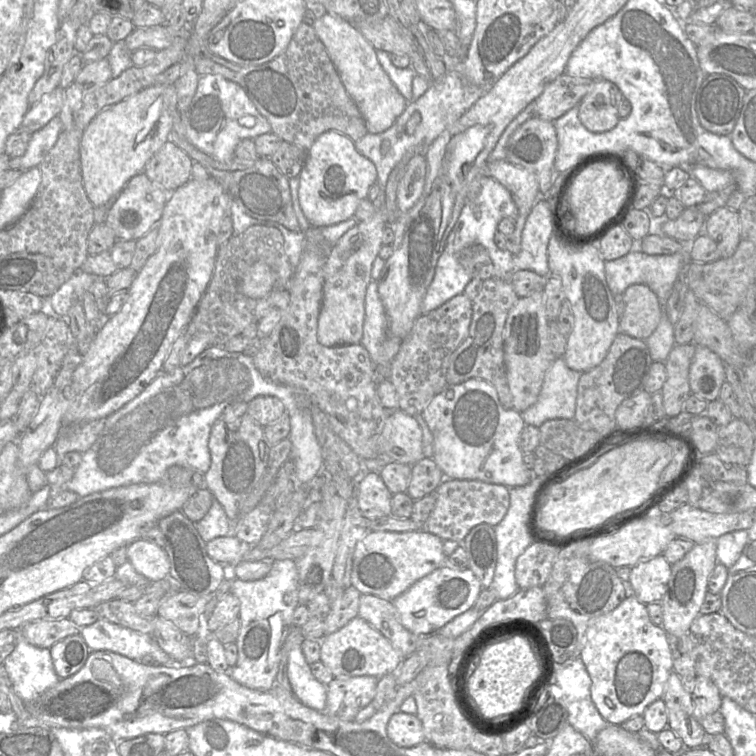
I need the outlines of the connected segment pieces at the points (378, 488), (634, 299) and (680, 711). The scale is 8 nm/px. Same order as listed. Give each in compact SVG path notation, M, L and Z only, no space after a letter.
M364 472L357 481L359 509L368 521L390 516L392 497L380 472Z
M644 284L629 286L622 295L625 309L619 320L619 332L644 341L662 318L661 304L654 292Z
M672 671L663 695L668 715L668 727L687 749L704 745L706 732L694 716L693 699L680 677Z

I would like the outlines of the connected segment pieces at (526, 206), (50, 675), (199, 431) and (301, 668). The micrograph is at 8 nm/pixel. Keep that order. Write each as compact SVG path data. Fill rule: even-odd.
M506 160L487 163L490 177L502 184L510 193L518 209L514 233L507 237L507 250L513 255L520 251L521 235L526 219L539 199L539 185L534 175Z
M19 633L14 650L3 662L9 683L24 703L58 683L49 648L28 643Z
M209 347L203 353L198 355L188 365L180 365L178 368L176 368L171 373L166 373L161 370L161 372L156 376L156 378L154 378L152 382L140 394L138 394L135 398L133 398L128 403L126 403L124 406L122 406L119 410L107 416L106 419L99 419L99 420L86 422L76 427L75 429L69 429L69 430L67 430L67 428L65 429L64 424L63 424L62 429L61 429L61 435L58 437L54 445L54 448L57 452L57 466L61 465L64 455L72 451L78 451L82 453L82 460L79 463L79 465L76 467L74 476L72 477L70 481L62 485L50 485L49 486L50 500L48 501L47 505L51 501L51 498L56 497L57 495L59 495L61 492L65 490L70 490L78 494L80 497L84 497L84 496L93 494L95 492L100 492L103 490L107 490L107 489L119 487L119 486L127 486L131 484L159 483L165 471L167 470L167 468L174 466L174 465L187 467L192 470L198 471L199 473L204 475L210 467L211 456L210 456L208 441L209 441L210 431L211 431L213 424L219 418L221 418L223 410L228 405L237 403L237 402L248 403L255 397L261 396L261 395L269 395L269 396L277 397L284 404L286 408L286 413L288 414L289 420L290 420L289 439L292 442L291 459L293 459L295 463L295 480L300 485L309 486L311 483L315 482L315 480L318 478L318 476L320 475L323 469L324 453L318 441L318 438L316 436L311 411L307 406L303 404L302 397L298 395L298 392L294 388L265 378L255 367L253 356L243 354L243 353L238 353L238 352L229 352L223 349L222 347Z
M301 646L291 648L288 654L287 674L293 694L306 706L318 711L326 707L327 688L311 673Z

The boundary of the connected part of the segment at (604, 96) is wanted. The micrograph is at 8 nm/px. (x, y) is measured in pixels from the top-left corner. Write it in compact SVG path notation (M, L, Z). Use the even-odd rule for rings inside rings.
M605 79L594 80L578 105L581 123L594 133L611 130L620 120L618 108L623 98L614 83Z

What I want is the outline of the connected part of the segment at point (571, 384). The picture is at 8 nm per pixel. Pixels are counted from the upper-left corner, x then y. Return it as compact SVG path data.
M563 357L555 359L545 375L537 401L521 412L525 424L540 427L547 420L574 419L580 377L581 373L567 367Z

